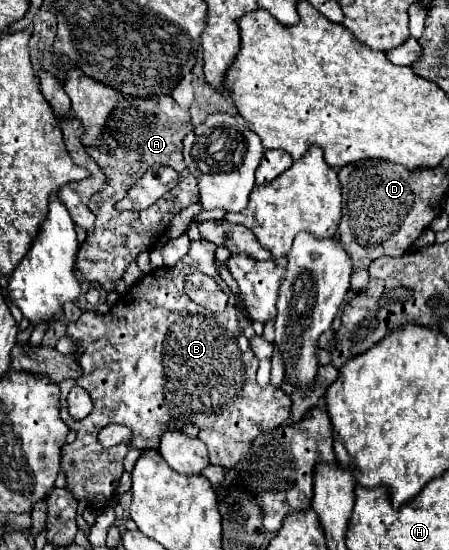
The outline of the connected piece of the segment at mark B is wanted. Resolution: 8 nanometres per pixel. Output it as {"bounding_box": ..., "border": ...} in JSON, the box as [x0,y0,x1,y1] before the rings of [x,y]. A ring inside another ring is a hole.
{"bounding_box":[60,240,290,512],"border":[[[206,240],[192,242],[188,254],[172,268],[158,268],[150,274],[146,274],[138,284],[130,286],[128,292],[124,292],[118,302],[110,308],[106,314],[98,312],[84,312],[76,322],[68,324],[68,338],[76,344],[78,352],[74,358],[84,368],[84,376],[78,380],[62,380],[60,386],[60,416],[62,420],[76,430],[76,440],[70,444],[64,444],[62,448],[62,468],[66,474],[66,490],[74,494],[74,498],[86,500],[86,506],[100,512],[106,506],[114,504],[116,488],[120,482],[120,476],[124,472],[124,456],[128,452],[128,444],[118,444],[114,448],[104,448],[98,442],[98,432],[108,424],[124,424],[134,432],[132,446],[136,448],[158,448],[160,436],[168,430],[180,430],[188,418],[196,416],[196,426],[200,428],[198,438],[208,446],[210,452],[210,464],[218,464],[228,468],[234,468],[236,462],[240,462],[252,442],[262,436],[264,432],[274,430],[276,426],[284,424],[290,416],[290,396],[286,396],[280,388],[266,386],[262,388],[256,382],[256,370],[258,370],[258,358],[254,356],[248,338],[244,336],[238,314],[234,306],[234,294],[226,286],[226,282],[218,274],[216,266],[216,244]],[[190,272],[204,272],[210,274],[220,288],[228,294],[230,306],[222,314],[212,314],[206,308],[200,308],[196,302],[188,300],[188,294],[184,292],[184,276]],[[72,386],[82,386],[92,402],[94,408],[84,420],[74,420],[68,414],[68,392]]]}

